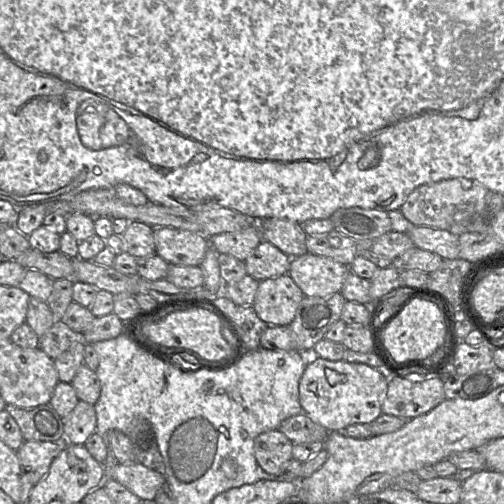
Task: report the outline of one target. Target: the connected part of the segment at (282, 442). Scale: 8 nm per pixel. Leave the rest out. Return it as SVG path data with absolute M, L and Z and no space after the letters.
M278 429L258 435L254 440L254 456L261 473L279 473L292 459L293 443Z

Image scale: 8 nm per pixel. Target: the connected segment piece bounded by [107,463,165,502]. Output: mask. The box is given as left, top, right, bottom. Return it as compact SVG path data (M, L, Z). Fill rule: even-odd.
M141 463L118 464L110 469L110 477L126 487L143 502L153 501L165 483L164 475Z

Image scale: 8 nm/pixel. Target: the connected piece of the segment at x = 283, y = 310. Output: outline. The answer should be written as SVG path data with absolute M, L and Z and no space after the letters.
M289 274L259 281L252 307L258 317L270 326L288 327L304 298Z

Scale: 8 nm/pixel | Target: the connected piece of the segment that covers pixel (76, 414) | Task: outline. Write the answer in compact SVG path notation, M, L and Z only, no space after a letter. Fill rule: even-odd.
M79 401L74 410L64 419L64 436L66 443L84 445L96 432L97 415L94 405Z

